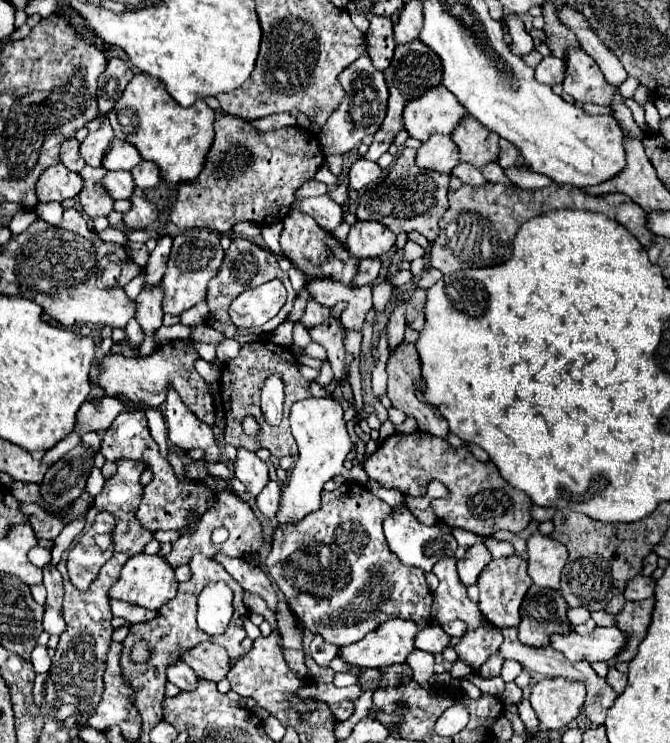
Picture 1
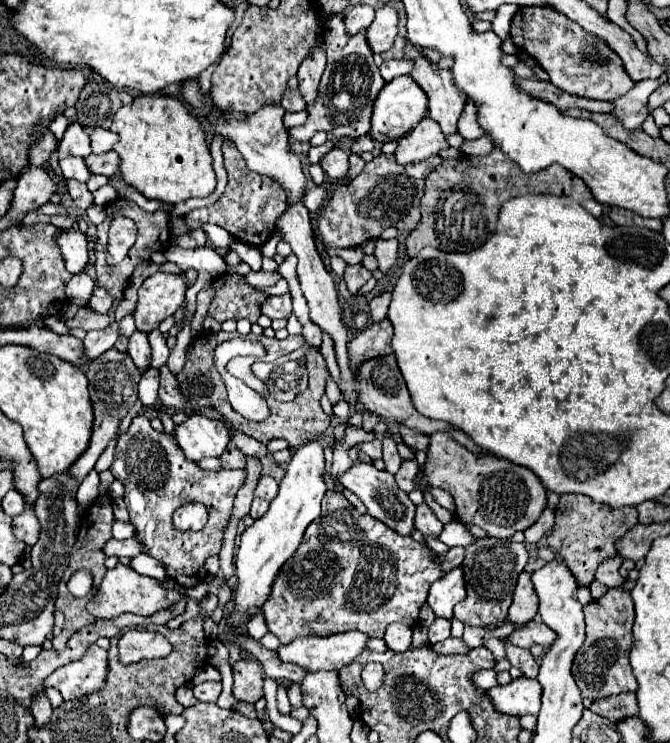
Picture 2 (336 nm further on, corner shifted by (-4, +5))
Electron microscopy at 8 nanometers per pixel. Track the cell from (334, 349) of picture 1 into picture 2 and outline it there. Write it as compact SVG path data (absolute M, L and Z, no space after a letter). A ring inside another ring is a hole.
M289 293L267 297L267 301L263 301L263 305L259 307L261 307L261 313L267 315L269 319L287 319L291 315L291 297Z

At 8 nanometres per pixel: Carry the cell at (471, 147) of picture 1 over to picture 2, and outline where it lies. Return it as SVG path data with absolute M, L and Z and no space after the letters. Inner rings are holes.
M405 39L403 59L407 59L407 61L413 63L413 69L411 69L409 77L413 77L413 81L425 91L427 101L429 101L429 105L427 105L429 117L439 123L439 127L441 127L441 131L445 135L455 133L457 131L457 119L459 119L459 115L461 115L461 111L465 107L465 97L463 97L463 93L459 93L459 89L455 89L455 83L451 81L451 71L437 67L437 63L431 63L423 55L423 49L419 49L417 45L411 45L411 41L407 41L407 39Z

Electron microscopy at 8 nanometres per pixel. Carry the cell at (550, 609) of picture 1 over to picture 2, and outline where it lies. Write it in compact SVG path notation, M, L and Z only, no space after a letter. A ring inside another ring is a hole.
M523 571L517 579L515 585L515 593L513 593L513 603L509 607L509 619L515 625L525 625L527 621L531 621L537 615L539 609L539 601L531 583L531 573Z

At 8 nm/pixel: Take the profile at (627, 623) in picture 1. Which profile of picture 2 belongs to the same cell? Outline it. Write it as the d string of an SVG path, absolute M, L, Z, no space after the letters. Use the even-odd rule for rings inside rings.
M609 589L607 595L603 595L597 601L591 601L589 605L583 607L585 611L585 625L587 625L587 637L583 647L577 651L575 661L573 661L573 677L577 681L577 687L581 689L581 697L585 699L603 699L603 697L611 697L611 695L619 695L623 691L635 691L637 689L637 681L633 675L633 669L629 665L629 651L633 645L633 599L629 595L629 591L625 589Z

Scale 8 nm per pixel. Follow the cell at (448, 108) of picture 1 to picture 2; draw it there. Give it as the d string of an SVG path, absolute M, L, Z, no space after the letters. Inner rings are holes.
M403 75L403 77L395 77L389 83L385 83L385 87L379 91L379 97L375 99L375 109L371 113L371 129L369 135L371 139L385 143L387 139L401 139L403 135L407 135L423 117L427 117L427 95L423 93L423 89L419 89L419 85Z

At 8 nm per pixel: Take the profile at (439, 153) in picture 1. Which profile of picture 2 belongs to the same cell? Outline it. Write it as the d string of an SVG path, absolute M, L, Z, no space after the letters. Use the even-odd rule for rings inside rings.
M425 117L423 121L419 121L419 125L415 129L411 129L411 133L407 133L405 137L401 137L397 141L395 159L399 161L399 165L425 161L425 159L437 155L445 147L449 147L449 145L445 141L443 131L439 129L439 125L433 119Z

